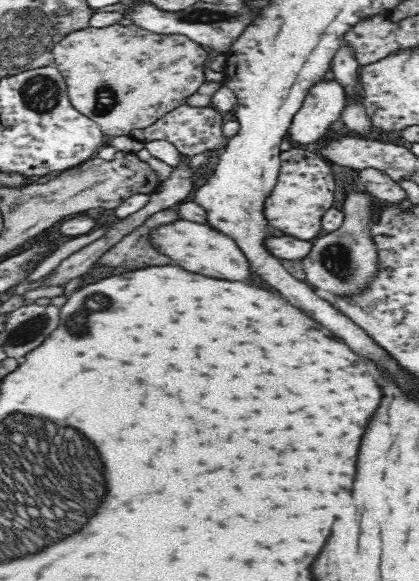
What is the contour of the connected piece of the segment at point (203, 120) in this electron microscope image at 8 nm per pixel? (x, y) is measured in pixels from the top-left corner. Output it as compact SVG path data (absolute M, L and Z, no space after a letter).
M180 106L178 109L167 113L160 118L153 126L146 129L135 129L129 132L132 138L140 142L152 142L152 140L167 140L186 157L196 156L208 150L226 148L229 138L222 133L225 114L220 113L212 107Z

